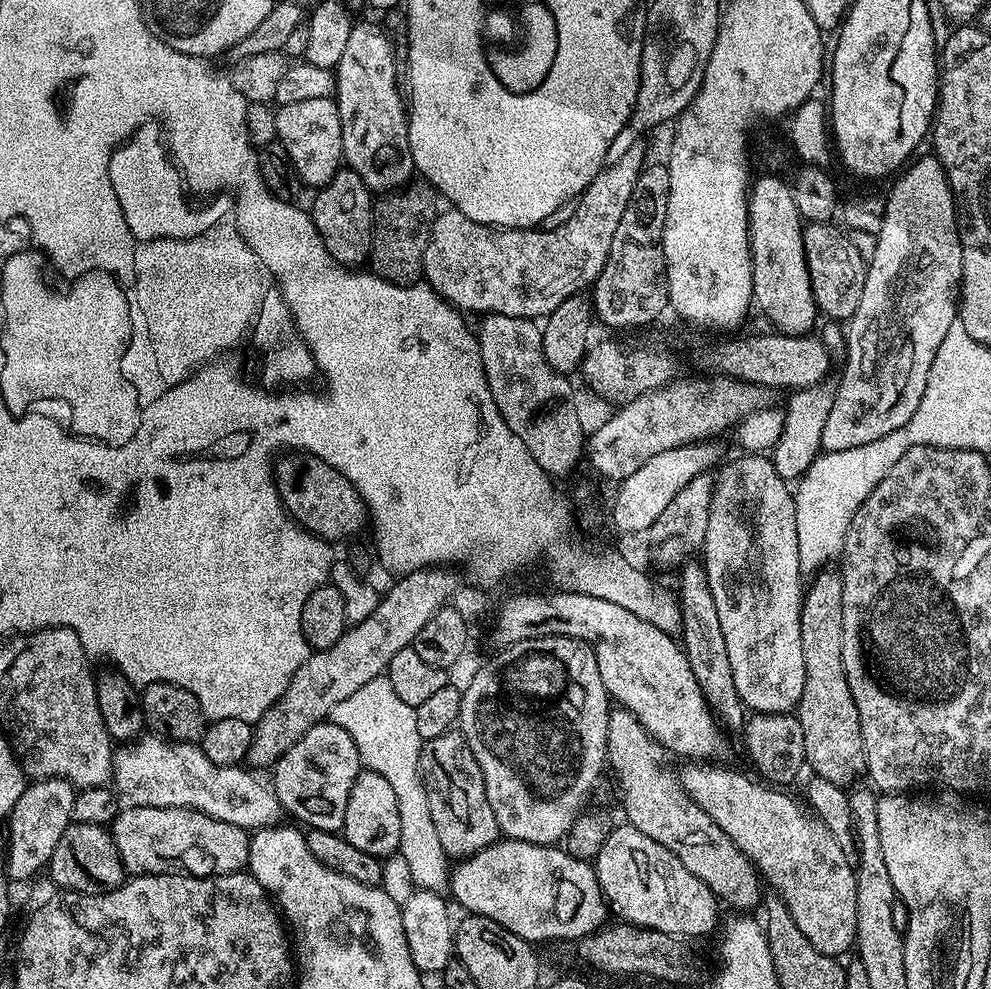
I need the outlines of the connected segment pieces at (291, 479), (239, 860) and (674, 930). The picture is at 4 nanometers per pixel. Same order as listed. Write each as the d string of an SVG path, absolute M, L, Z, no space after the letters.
M284 454L288 456L284 456L275 461L274 464L274 483L276 485L276 489L280 492L280 502L284 505L289 516L292 517L293 520L296 521L297 524L300 525L301 528L305 528L308 532L312 533L313 536L320 537L321 540L327 540L329 542L335 542L335 540L348 540L351 541L353 538L351 536L356 536L360 531L364 528L364 523L369 523L370 513L368 511L368 506L365 504L364 499L360 497L358 494L358 490L356 487L348 481L343 474L341 474L338 470L334 470L329 464L326 462L322 462L316 456L309 456L307 454Z
M128 806L117 812L110 831L129 877L172 874L177 870L189 876L229 876L248 863L249 833L193 808Z
M627 822L621 825L621 828L620 825L613 827L612 832L599 841L600 849L596 852L596 860L594 859L598 886L604 893L609 909L615 915L617 912L620 915L617 917L621 921L634 923L639 928L653 928L662 934L696 938L692 936L704 936L712 931L715 933L718 928L718 920L716 924L718 901L710 886L694 878L694 874L690 874L690 870L686 870L686 866L682 866L682 862L678 862L678 858L674 858L670 850L666 850L666 846L654 842L654 838L646 838L642 830L632 827Z

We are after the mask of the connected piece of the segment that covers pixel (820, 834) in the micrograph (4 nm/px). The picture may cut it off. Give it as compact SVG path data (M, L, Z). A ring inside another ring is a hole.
M692 762L682 772L682 783L686 794L696 805L714 818L717 826L728 835L744 852L744 857L752 861L753 867L766 881L767 887L777 892L786 902L794 922L814 950L833 958L843 957L843 952L851 953L856 943L856 923L858 922L858 894L856 893L856 870L853 861L842 854L842 846L830 834L823 822L813 818L802 807L799 799L791 800L787 791L764 782L751 780L730 768L715 768L712 762Z

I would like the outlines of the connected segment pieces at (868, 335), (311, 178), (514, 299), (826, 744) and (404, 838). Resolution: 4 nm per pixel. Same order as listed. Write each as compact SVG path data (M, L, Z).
M928 154L920 161L909 163L899 173L896 185L892 193L884 200L884 217L882 218L882 230L876 233L876 249L874 258L868 261L868 273L866 274L866 286L862 286L862 299L858 301L858 310L854 310L851 320L846 324L846 339L848 351L843 357L844 373L838 376L836 393L834 394L834 406L830 409L830 415L826 418L826 427L822 430L820 447L825 452L834 450L850 450L853 446L862 446L866 442L878 442L878 438L886 438L898 426L906 426L914 410L918 410L918 402L922 402L922 394L926 391L926 378L930 374L930 366L934 366L934 354L938 354L938 346L946 338L950 326L957 323L958 305L960 302L960 279L962 278L962 246L960 245L960 233L956 219L956 203L952 201L952 191L948 185L948 179L944 168L935 155Z
M310 98L306 102L281 104L275 109L276 140L284 147L300 175L301 185L319 190L334 178L344 158L342 118L335 99Z
M637 142L634 146L623 149L620 154L616 161L613 159L607 167L597 171L592 185L579 197L575 205L576 213L549 232L540 232L544 230L539 227L494 228L491 224L474 222L466 218L466 214L455 210L441 211L432 223L430 242L426 242L423 279L440 299L464 314L493 312L547 318L555 308L562 306L562 302L566 302L566 298L583 293L589 286L595 285L606 266L610 242L614 242L618 222L622 222L622 214L630 202L630 194L634 194L636 180L646 167L643 143Z
M820 570L811 577L812 588L810 584L800 607L806 682L798 705L798 719L805 739L807 767L826 778L826 782L848 786L859 772L861 775L865 771L864 747L858 708L854 706L842 662L842 578L839 571L828 571L832 570Z
M385 674L366 682L362 690L354 690L346 702L338 702L330 713L331 723L342 726L354 738L354 746L360 748L362 764L367 771L382 774L398 798L399 856L414 870L420 868L449 867L449 859L442 850L430 818L430 806L426 802L424 780L420 776L420 749L422 741L418 734L416 709L406 706L402 698L390 686L390 678Z

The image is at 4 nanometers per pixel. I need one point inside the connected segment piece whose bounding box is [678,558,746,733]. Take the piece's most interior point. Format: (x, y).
(704, 644)

